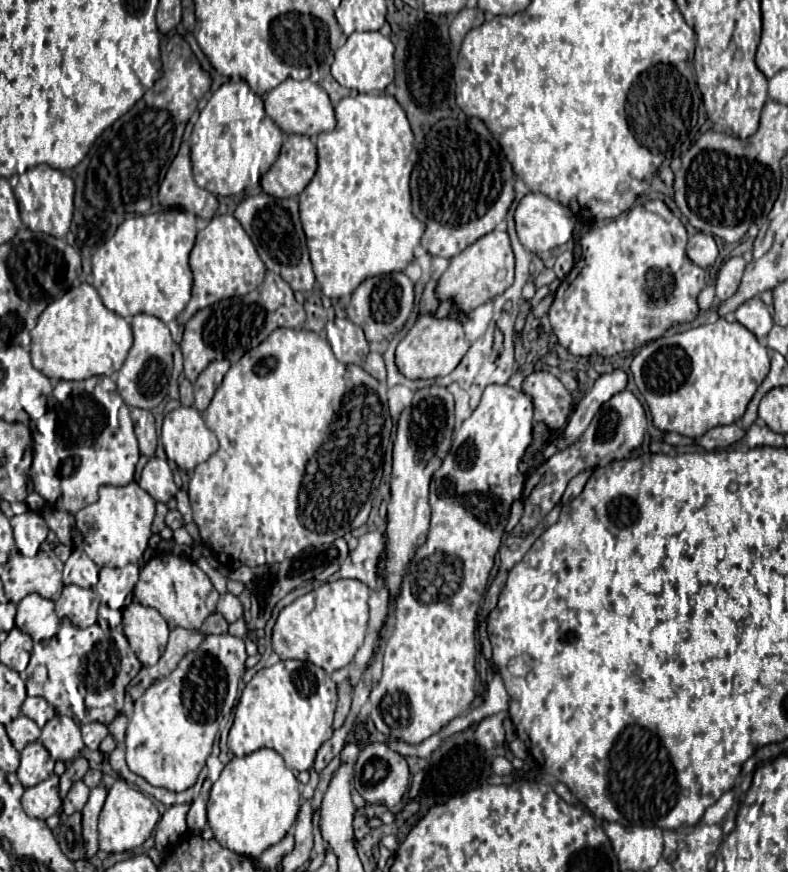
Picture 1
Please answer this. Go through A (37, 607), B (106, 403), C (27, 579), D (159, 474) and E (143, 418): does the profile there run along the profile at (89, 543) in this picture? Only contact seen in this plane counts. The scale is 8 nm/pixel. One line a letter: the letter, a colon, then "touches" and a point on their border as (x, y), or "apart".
A: apart
B: touches (97, 493)
C: apart
D: touches (146, 492)
E: apart

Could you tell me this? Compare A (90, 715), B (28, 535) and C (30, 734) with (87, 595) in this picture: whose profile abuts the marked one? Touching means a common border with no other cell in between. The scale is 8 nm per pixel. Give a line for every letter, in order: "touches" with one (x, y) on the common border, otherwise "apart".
A: touches (76, 625)
B: apart
C: apart

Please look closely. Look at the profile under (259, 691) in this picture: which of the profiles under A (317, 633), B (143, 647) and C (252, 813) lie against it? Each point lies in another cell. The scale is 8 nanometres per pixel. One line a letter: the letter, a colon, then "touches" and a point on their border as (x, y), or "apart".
A: touches (308, 662)
B: apart
C: touches (273, 751)

